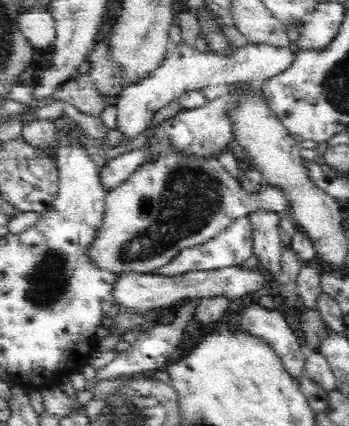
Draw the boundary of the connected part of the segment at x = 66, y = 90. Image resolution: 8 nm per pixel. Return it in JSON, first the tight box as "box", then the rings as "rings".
{"box":[52,74,108,120],"rings":[[[90,74],[68,78],[62,85],[62,90],[58,90],[52,96],[52,100],[56,98],[64,98],[86,117],[100,120],[108,102],[106,97],[100,95]]]}

